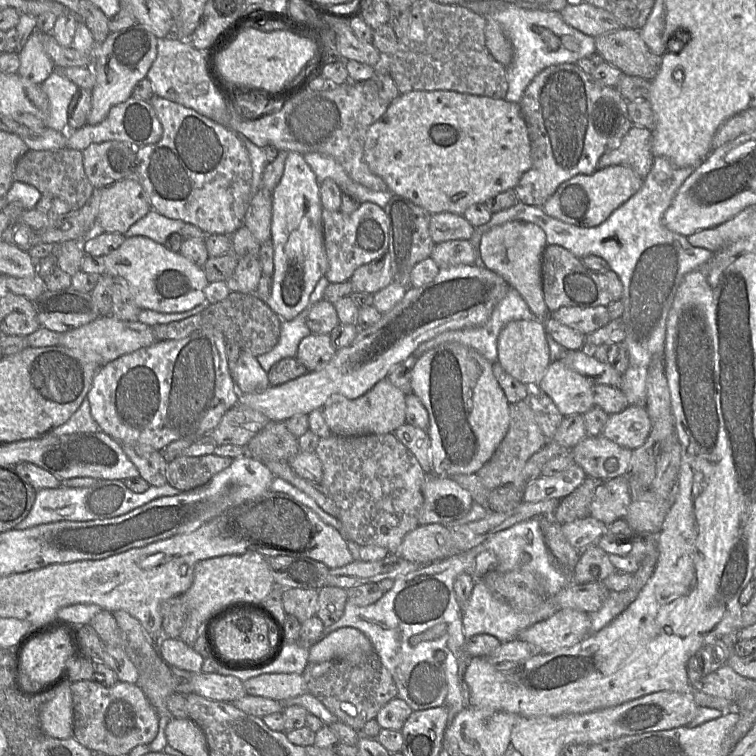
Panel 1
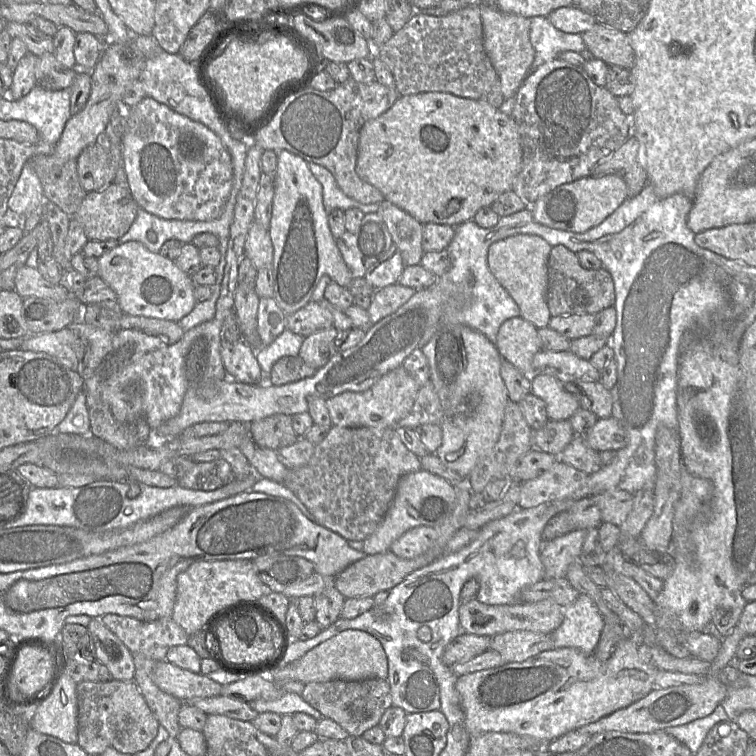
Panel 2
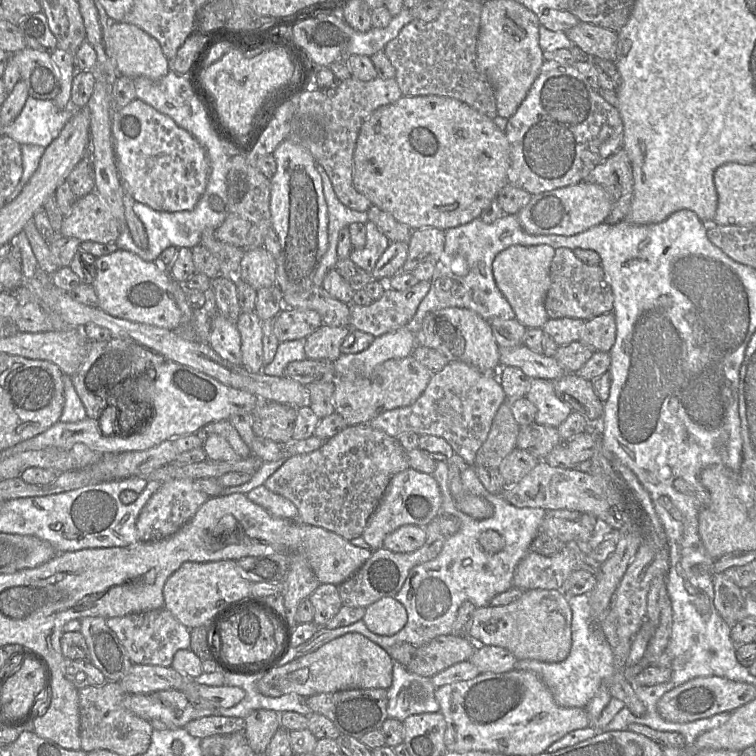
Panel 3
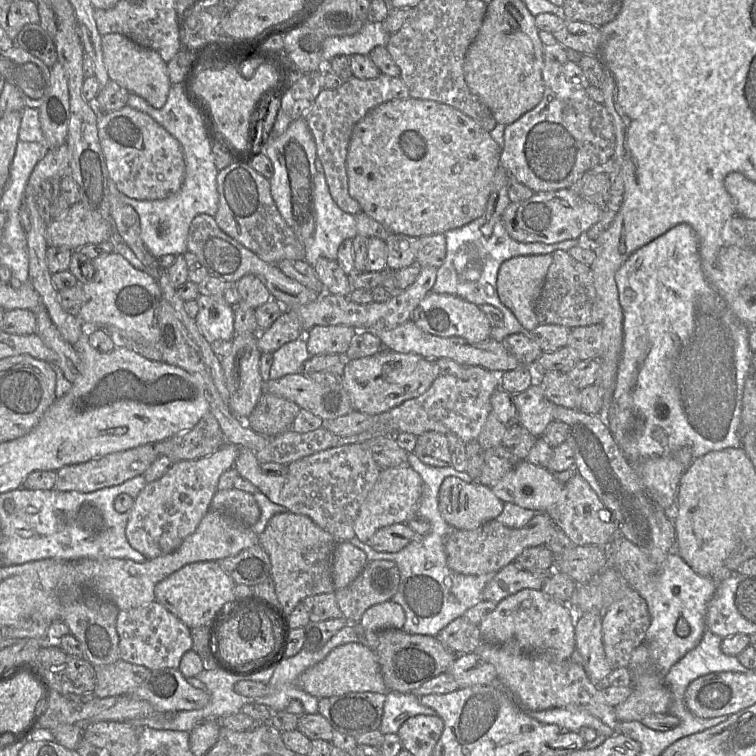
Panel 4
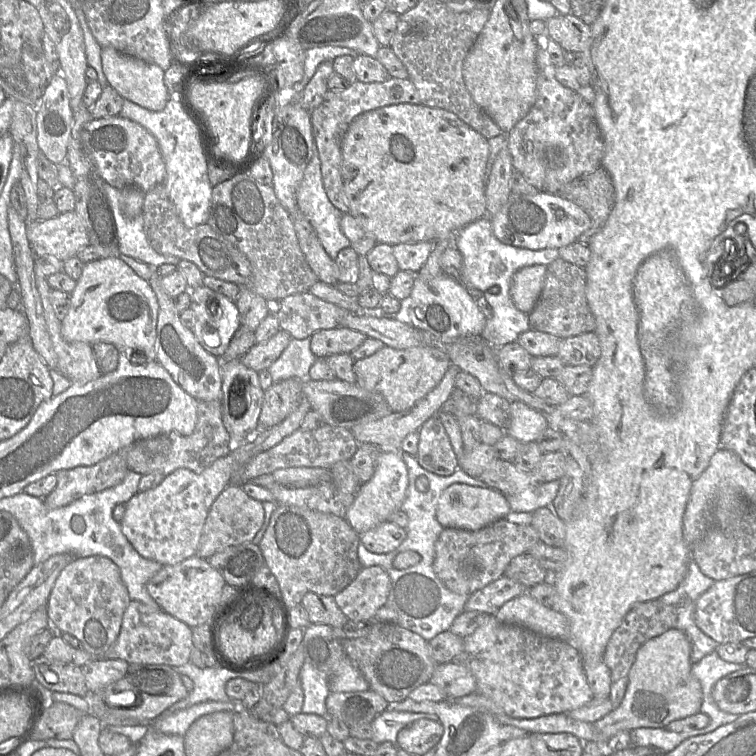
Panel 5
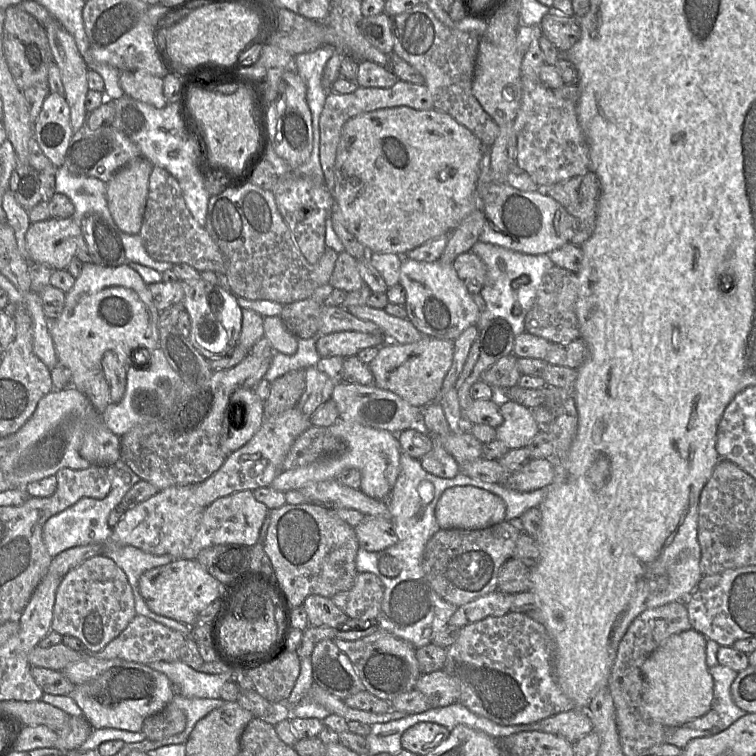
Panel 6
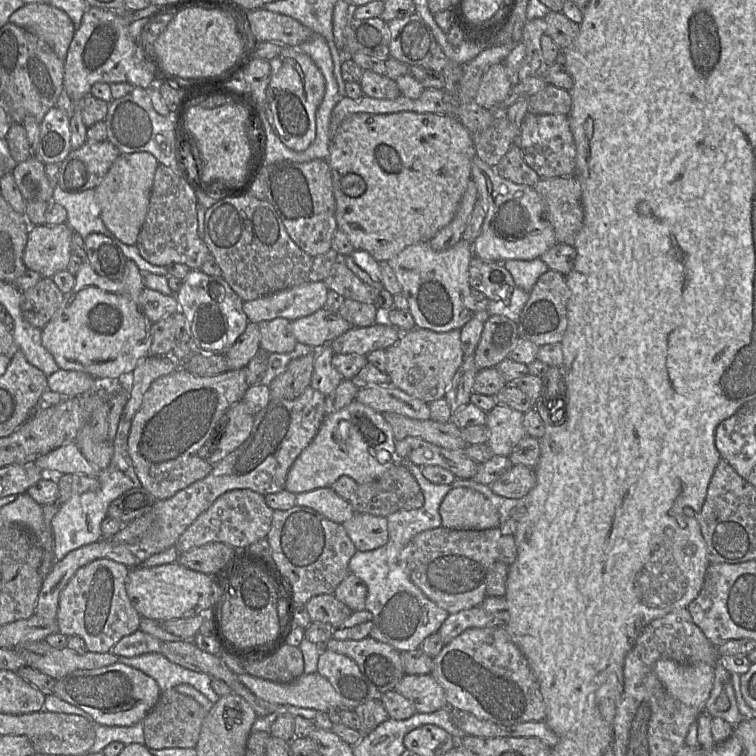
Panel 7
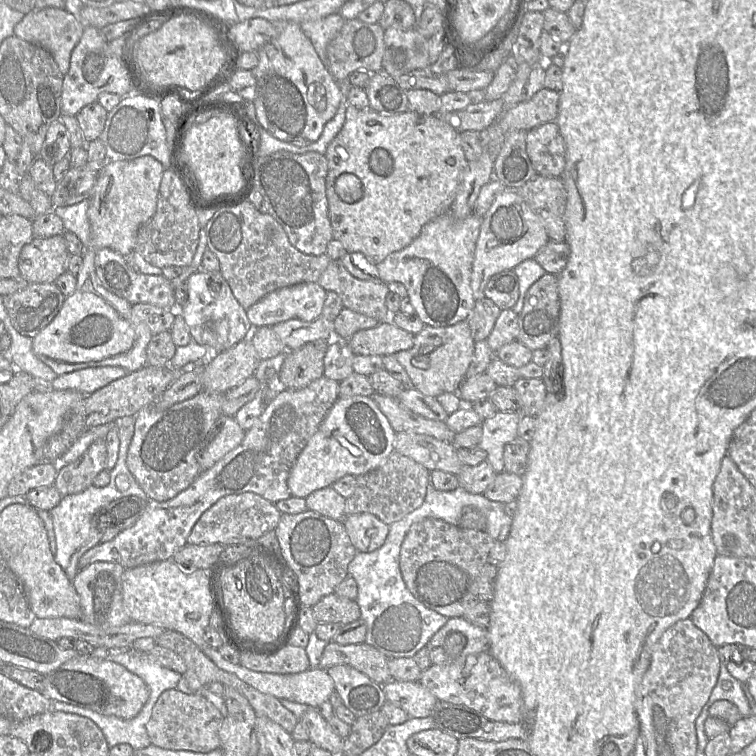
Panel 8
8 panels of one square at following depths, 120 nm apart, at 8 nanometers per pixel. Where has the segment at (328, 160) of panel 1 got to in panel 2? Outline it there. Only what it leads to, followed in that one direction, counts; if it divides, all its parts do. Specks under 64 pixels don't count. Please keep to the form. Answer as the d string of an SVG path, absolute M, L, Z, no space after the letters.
M309 163L308 165L312 174L322 186L323 203L327 216L334 209L346 211L350 208L358 208L364 215L378 211L380 204L362 204L346 196L339 188L331 172L325 167L315 163Z

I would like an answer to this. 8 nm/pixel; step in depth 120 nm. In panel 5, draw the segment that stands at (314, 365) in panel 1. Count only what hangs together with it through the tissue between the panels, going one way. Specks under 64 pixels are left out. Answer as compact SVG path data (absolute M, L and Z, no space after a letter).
M338 326L315 332L311 337L311 351L317 358L334 354L351 354L368 336L362 332Z

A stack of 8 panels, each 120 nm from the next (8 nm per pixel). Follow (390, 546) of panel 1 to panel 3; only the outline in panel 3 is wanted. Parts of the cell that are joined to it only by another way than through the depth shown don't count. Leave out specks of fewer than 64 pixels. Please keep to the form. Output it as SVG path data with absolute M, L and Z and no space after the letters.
M366 423L347 426L326 440L319 449L287 458L263 485L289 499L298 509L299 521L322 527L350 541L362 537L365 526L380 504L392 477L408 468L406 450L398 439Z

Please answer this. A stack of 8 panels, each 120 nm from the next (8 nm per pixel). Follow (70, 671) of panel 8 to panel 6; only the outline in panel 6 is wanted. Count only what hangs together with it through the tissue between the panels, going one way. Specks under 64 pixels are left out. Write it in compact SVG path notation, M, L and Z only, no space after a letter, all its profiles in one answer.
M124 661L120 666L75 685L70 693L93 729L115 728L130 732L142 731L145 719L160 712L174 695L173 684L164 673L131 661Z

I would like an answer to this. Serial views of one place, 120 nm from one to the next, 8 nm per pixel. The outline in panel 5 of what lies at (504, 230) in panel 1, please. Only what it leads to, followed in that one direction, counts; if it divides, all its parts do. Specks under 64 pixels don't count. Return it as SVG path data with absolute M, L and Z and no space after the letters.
M532 265L518 270L512 279L511 299L518 310L529 314L542 291L547 266Z

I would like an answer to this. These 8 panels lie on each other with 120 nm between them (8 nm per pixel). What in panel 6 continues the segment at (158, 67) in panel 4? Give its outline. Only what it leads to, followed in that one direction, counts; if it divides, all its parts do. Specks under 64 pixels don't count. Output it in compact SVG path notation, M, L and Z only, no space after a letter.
M121 71L119 84L125 95L157 109L168 104L163 93L163 78L146 71Z

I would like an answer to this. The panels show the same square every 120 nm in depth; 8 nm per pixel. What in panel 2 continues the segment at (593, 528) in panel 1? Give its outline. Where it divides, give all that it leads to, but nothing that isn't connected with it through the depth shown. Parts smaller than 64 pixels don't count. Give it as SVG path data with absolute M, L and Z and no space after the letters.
M588 530L572 531L544 542L540 549L540 559L545 568L544 579L565 578L568 568L577 561Z

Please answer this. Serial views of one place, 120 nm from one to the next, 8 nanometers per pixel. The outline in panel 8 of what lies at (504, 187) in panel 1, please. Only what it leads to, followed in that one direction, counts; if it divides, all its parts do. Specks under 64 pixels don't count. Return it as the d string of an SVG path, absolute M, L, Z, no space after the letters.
M348 106L344 125L328 145L324 155L328 166L326 197L333 238L340 241L348 253L361 253L374 265L380 264L391 253L410 245L428 222L450 210L461 176L468 163L461 147L460 133L462 132L455 130L438 115L427 115L412 110L396 115L382 115L372 109L358 109L354 106Z

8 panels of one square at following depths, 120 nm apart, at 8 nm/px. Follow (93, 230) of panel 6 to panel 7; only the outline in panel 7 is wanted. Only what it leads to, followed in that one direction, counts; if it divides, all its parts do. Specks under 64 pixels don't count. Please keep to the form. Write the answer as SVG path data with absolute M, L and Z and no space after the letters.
M91 233L84 240L86 261L100 276L119 281L124 275L126 257L116 242L101 233Z

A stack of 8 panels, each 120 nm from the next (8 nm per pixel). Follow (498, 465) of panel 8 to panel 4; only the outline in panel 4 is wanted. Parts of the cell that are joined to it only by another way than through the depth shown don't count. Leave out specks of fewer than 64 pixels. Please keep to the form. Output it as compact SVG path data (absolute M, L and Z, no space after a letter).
M537 382L526 391L512 395L519 414L519 425L532 435L541 437L554 420L552 410L556 404L543 395Z

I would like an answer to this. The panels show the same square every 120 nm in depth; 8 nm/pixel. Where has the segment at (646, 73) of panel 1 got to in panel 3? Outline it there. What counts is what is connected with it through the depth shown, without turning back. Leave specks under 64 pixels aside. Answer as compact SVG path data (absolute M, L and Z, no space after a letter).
M579 22L565 33L574 45L587 54L615 61L618 32L591 23Z

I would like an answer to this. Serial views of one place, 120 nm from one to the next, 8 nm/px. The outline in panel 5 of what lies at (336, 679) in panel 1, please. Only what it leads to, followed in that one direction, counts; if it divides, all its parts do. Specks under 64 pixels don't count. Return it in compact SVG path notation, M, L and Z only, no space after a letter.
M371 689L330 693L326 699L327 714L337 717L349 728L372 723L388 705L389 703L381 695Z

